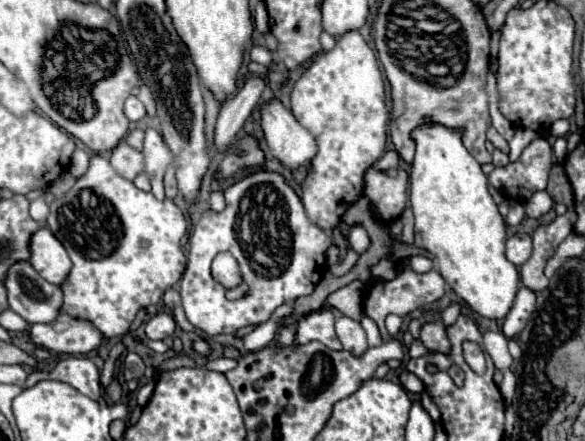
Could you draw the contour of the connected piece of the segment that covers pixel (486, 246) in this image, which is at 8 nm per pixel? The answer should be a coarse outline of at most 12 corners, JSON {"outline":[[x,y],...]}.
{"outline":[[462,131],[410,133],[414,245],[454,293],[504,317],[520,277]]}

